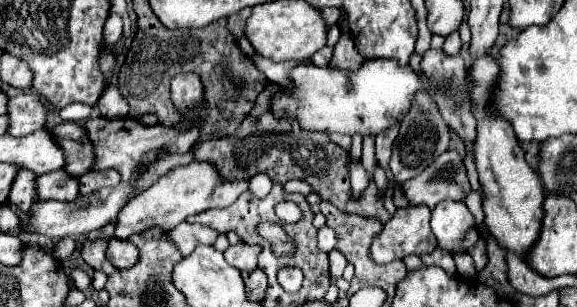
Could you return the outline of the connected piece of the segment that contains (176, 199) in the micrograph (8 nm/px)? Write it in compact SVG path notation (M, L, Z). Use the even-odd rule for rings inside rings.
M191 161L185 167L171 169L153 187L149 187L141 195L133 197L119 211L113 237L125 241L131 235L143 233L143 231L147 231L151 227L167 231L167 229L177 227L179 223L183 223L189 215L197 215L197 213L213 209L213 207L227 207L227 205L231 205L243 191L247 191L247 187L249 187L247 179L229 183L229 181L219 179L219 173L217 173L217 169L211 163L207 163L207 161L203 161L203 163Z

